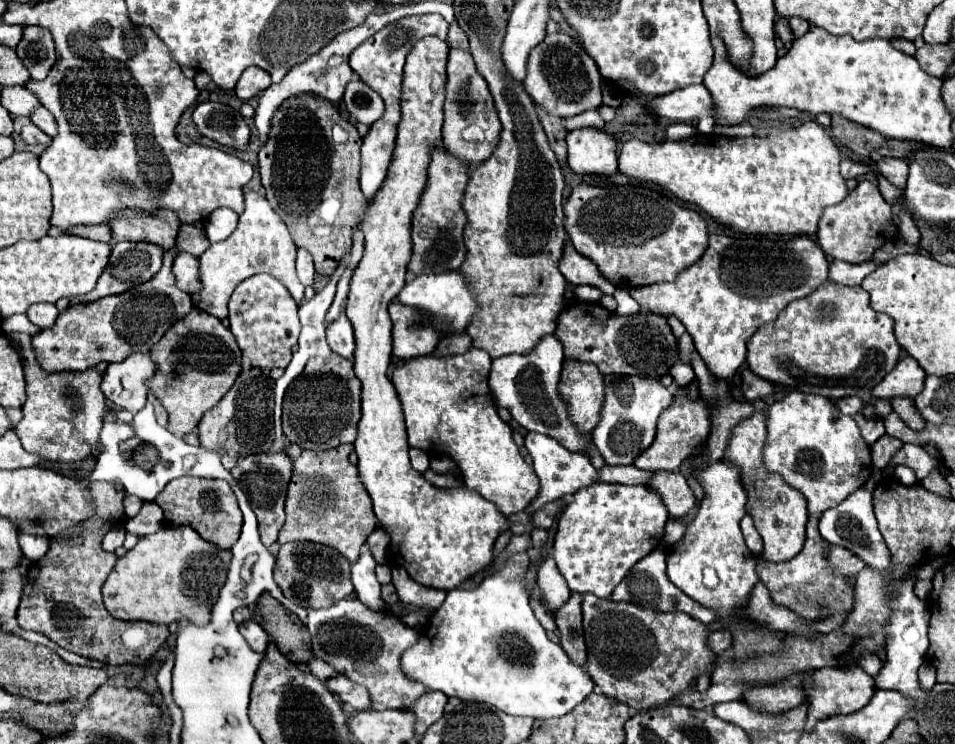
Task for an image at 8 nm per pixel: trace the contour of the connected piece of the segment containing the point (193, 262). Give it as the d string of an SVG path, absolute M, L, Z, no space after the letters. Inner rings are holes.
M179 254L173 262L173 274L177 280L177 286L187 294L197 294L201 288L199 278L199 258L191 254Z

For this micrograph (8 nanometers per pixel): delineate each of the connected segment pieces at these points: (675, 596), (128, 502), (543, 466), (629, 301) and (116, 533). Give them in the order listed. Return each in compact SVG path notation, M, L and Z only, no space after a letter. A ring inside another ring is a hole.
M656 548L650 554L643 559L639 560L635 566L633 566L631 572L623 578L623 582L617 586L617 590L613 592L613 600L619 602L619 600L627 600L631 604L637 604L641 608L651 608L651 610L657 610L657 612L671 612L671 610L681 610L681 612L687 612L689 616L705 622L705 624L711 624L717 614L715 610L709 610L705 606L701 606L699 602L695 602L693 598L689 598L687 594L683 594L679 588L675 588L666 574L666 553L664 550Z
M126 494L123 500L123 505L124 505L125 515L128 518L133 518L138 514L139 510L141 509L143 501L139 500L139 498L135 496Z
M529 432L525 436L525 448L527 452L531 454L533 458L533 468L535 468L535 474L541 482L541 488L539 488L539 494L537 498L529 504L527 508L527 514L529 514L529 522L523 526L521 522L515 522L511 524L511 532L513 534L529 534L535 524L533 524L533 516L537 510L541 510L547 502L553 502L553 500L559 500L561 496L571 496L575 494L577 490L581 488L587 488L591 484L597 482L597 470L593 468L593 464L589 462L589 456L585 454L579 454L579 452L569 452L565 446L561 446L555 438L551 436L545 436L545 434L537 434L537 432Z
M617 288L613 296L615 296L615 300L619 302L619 306L617 306L617 310L615 310L617 316L627 316L627 314L637 314L637 312L639 312L639 304L631 298L631 294L629 294L627 290Z
M117 526L117 528L109 530L107 536L103 538L103 548L109 550L109 552L113 552L115 548L123 546L123 542L125 542L125 528L123 526Z

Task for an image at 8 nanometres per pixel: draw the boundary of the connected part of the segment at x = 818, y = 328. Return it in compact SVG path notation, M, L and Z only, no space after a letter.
M825 282L809 296L791 302L773 324L761 326L747 342L747 364L757 376L783 384L791 390L821 394L831 400L859 396L863 402L867 402L867 398L871 398L871 390L897 364L899 354L901 346L893 334L893 320L869 306L869 294L861 286L843 286L835 282Z

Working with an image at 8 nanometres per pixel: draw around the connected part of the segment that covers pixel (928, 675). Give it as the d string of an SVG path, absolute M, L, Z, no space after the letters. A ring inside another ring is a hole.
M923 664L923 666L919 668L919 680L921 680L921 686L923 686L925 690L933 688L933 686L935 686L935 668L933 668L931 664Z

